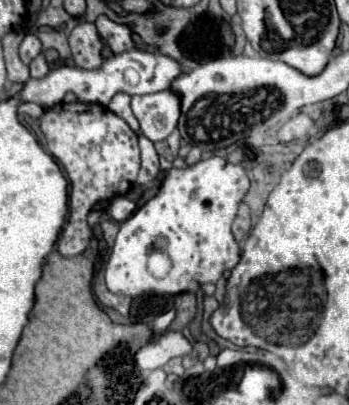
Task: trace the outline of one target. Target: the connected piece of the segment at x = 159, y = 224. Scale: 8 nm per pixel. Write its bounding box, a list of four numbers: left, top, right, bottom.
[105,157,249,297]

